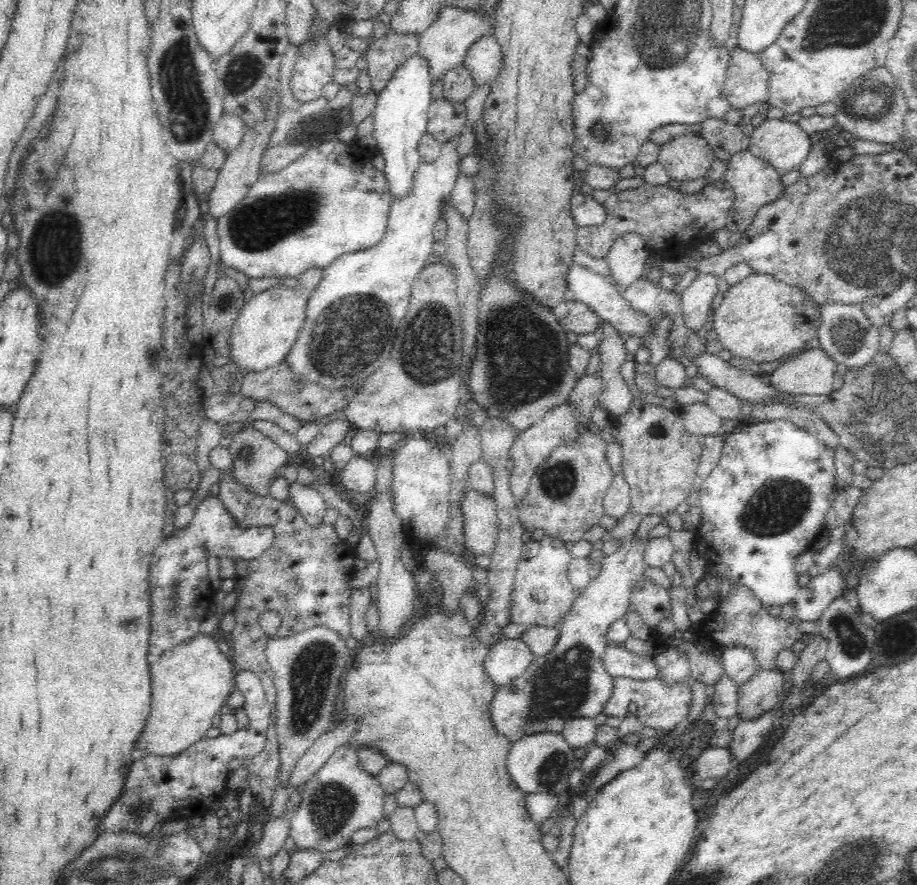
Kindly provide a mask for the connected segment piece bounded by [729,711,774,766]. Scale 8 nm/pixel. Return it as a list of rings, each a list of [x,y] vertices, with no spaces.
[[[771,711],[764,712],[756,718],[741,719],[733,730],[732,741],[729,745],[734,760],[736,760],[734,766],[748,758],[764,742],[766,734],[774,726],[772,720],[774,716]]]

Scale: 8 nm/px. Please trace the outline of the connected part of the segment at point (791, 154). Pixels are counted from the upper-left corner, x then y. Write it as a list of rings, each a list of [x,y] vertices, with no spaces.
[[[772,118],[753,130],[748,150],[782,176],[802,168],[811,148],[810,135],[798,123]]]

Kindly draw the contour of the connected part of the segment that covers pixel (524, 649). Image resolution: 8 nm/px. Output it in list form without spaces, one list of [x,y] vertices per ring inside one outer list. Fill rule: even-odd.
[[[520,638],[504,640],[489,647],[484,672],[498,686],[510,684],[533,661],[530,648]]]

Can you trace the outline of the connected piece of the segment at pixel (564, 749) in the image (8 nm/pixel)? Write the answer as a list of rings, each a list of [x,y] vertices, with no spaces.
[[[541,732],[527,734],[512,744],[507,754],[506,771],[514,785],[524,794],[553,794],[563,797],[570,791],[568,775],[575,768],[573,748],[560,733]]]

